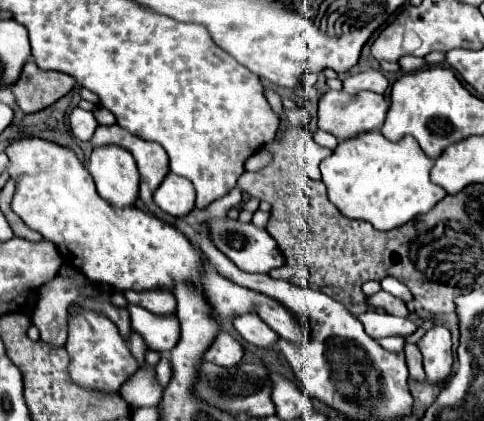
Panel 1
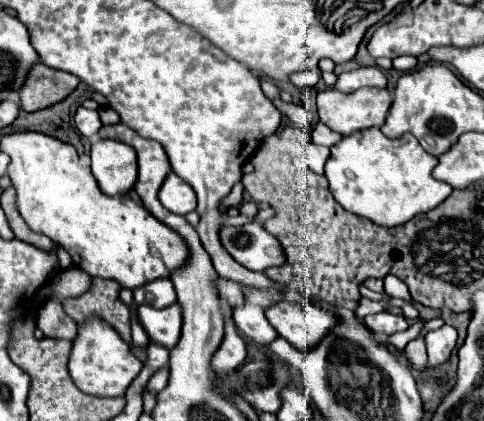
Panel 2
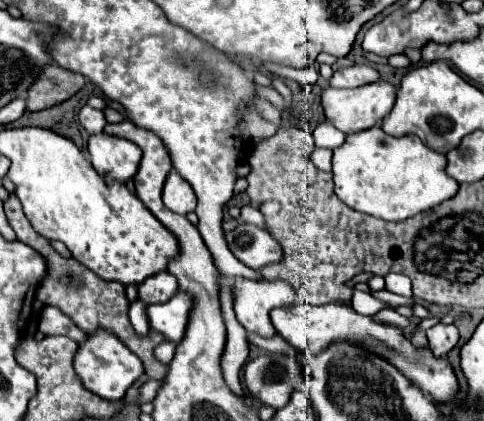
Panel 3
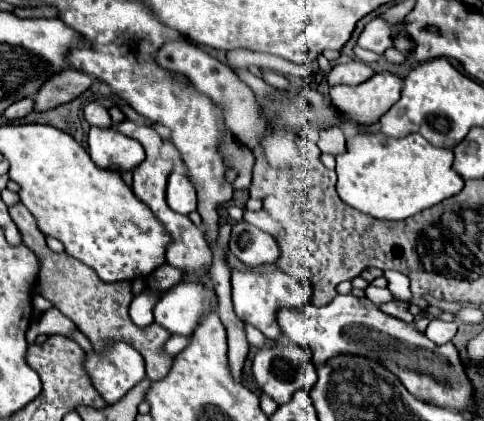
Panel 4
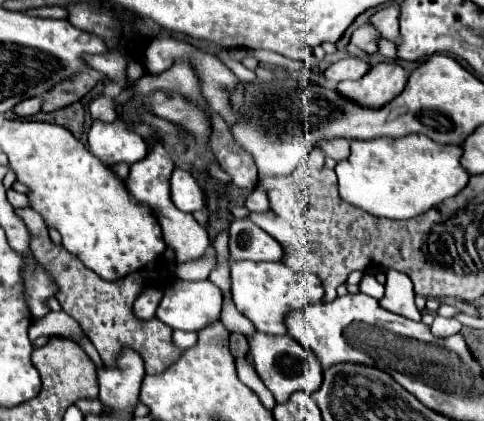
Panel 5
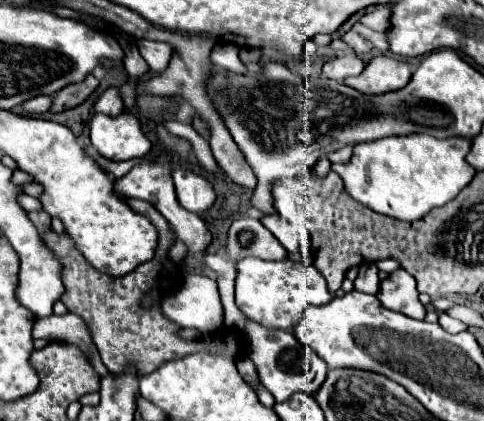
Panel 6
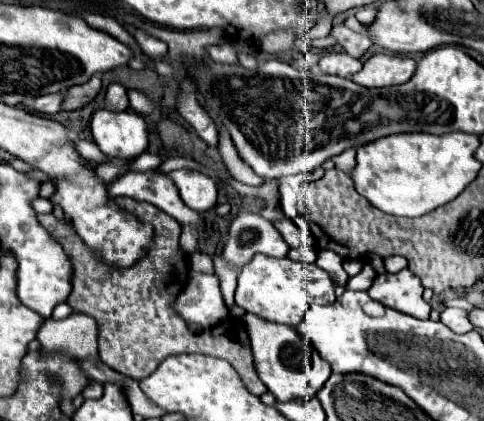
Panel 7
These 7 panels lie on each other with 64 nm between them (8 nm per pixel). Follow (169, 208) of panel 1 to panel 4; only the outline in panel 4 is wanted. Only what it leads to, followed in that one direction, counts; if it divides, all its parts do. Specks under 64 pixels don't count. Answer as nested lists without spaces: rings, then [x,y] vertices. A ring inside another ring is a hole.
[[[180,172],[170,174],[168,188],[166,188],[166,202],[174,212],[180,214],[190,214],[196,210],[196,192],[188,176]]]

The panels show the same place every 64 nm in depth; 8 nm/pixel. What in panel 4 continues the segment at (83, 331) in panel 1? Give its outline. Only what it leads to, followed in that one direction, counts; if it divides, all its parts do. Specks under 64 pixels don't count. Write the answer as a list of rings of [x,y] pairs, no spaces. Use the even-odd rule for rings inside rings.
[[[108,342],[102,352],[86,352],[84,370],[106,404],[118,402],[146,376],[142,356],[124,342]]]

